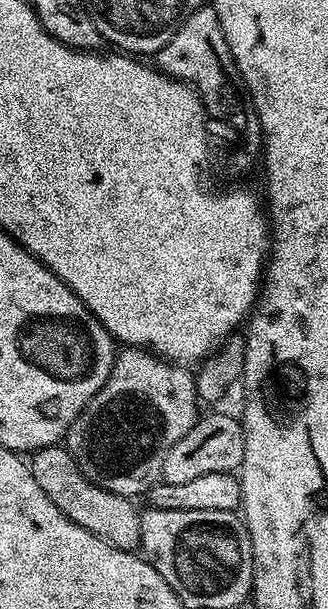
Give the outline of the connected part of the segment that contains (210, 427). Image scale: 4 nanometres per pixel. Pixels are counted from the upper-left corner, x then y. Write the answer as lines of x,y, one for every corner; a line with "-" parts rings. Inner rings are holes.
213,413
210,417
202,416
165,453
161,481
167,483
187,483
191,479
199,479
199,475
212,473
231,473
240,470
245,450
245,427
229,413

